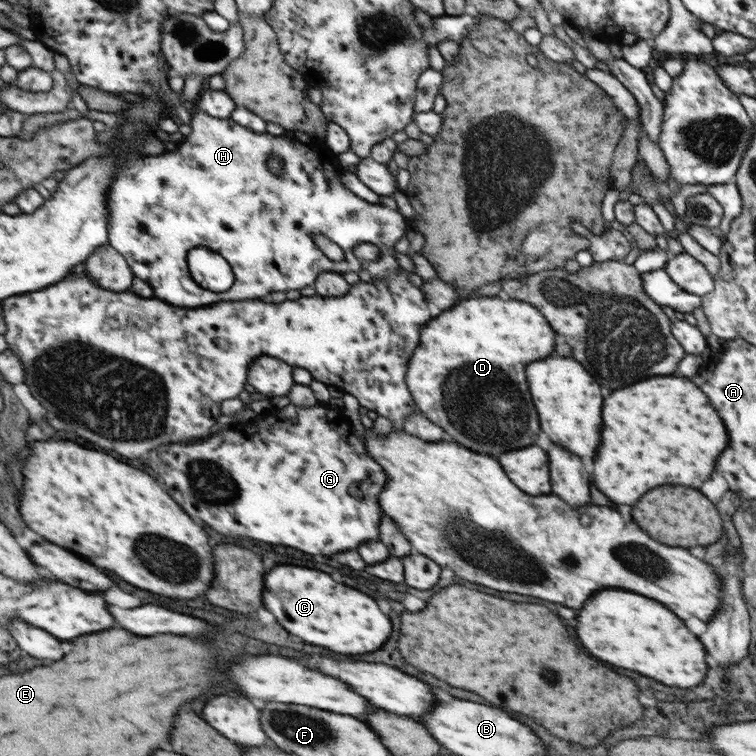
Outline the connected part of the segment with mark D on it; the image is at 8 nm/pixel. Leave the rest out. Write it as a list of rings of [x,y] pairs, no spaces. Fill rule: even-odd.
[[[469,298],[463,300],[459,304],[455,304],[449,310],[443,310],[439,314],[439,318],[429,320],[429,324],[425,324],[425,330],[421,330],[421,346],[415,348],[413,358],[409,360],[409,370],[405,372],[405,382],[409,384],[409,394],[412,395],[413,402],[416,403],[419,411],[425,415],[433,424],[439,425],[444,432],[447,432],[457,444],[461,446],[469,446],[469,450],[477,452],[477,454],[489,454],[489,456],[499,456],[503,452],[511,452],[511,450],[519,450],[523,446],[535,444],[537,442],[537,414],[535,408],[531,404],[531,398],[527,394],[527,384],[525,384],[525,366],[533,360],[541,360],[545,356],[551,354],[553,350],[553,332],[548,324],[548,320],[543,320],[544,315],[541,316],[533,306],[525,304],[525,302],[517,302],[517,300],[501,300],[501,298]]]

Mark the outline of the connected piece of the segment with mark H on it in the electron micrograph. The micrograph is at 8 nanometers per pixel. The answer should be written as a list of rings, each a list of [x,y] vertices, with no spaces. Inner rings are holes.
[[[197,108],[193,116],[189,121],[189,128],[191,132],[184,136],[183,142],[177,144],[177,148],[174,152],[166,152],[165,154],[151,156],[143,155],[142,157],[131,157],[129,161],[125,161],[121,167],[117,167],[117,173],[111,181],[111,191],[107,191],[107,204],[109,204],[109,240],[110,245],[119,251],[129,263],[132,269],[132,273],[136,278],[143,280],[151,286],[153,290],[153,296],[155,298],[163,298],[165,302],[173,302],[173,306],[187,306],[187,308],[195,308],[195,306],[205,306],[205,304],[213,304],[213,302],[225,302],[225,300],[253,300],[253,298],[263,298],[265,294],[271,294],[272,292],[283,292],[288,290],[300,291],[305,286],[313,284],[317,276],[320,273],[331,272],[342,275],[344,272],[361,272],[361,270],[367,270],[370,277],[373,278],[389,278],[389,276],[395,276],[399,270],[397,266],[397,260],[393,256],[393,246],[395,242],[405,234],[405,224],[403,224],[403,218],[391,210],[391,208],[385,208],[379,204],[369,204],[361,198],[357,198],[353,192],[349,192],[343,184],[341,184],[341,166],[339,166],[339,158],[337,153],[331,152],[329,148],[325,148],[325,144],[319,142],[319,136],[310,135],[308,132],[303,131],[287,131],[277,136],[269,133],[255,133],[255,131],[249,130],[247,127],[239,125],[239,123],[233,122],[230,117],[226,119],[213,118],[211,115],[205,114],[205,111]],[[269,158],[279,158],[281,160],[281,168],[279,168],[279,174],[272,174],[267,169],[267,160]],[[315,234],[321,234],[325,236],[327,240],[331,240],[343,250],[343,260],[335,262],[329,260],[323,252],[319,250],[319,247],[315,245],[313,236]],[[369,243],[374,244],[379,248],[379,258],[375,260],[369,260],[367,262],[361,262],[355,258],[353,254],[353,247],[357,244]],[[202,246],[212,250],[223,257],[227,264],[231,267],[234,280],[229,290],[224,292],[209,292],[209,290],[201,290],[196,282],[191,280],[189,272],[187,272],[186,256],[187,251],[191,248]]]

